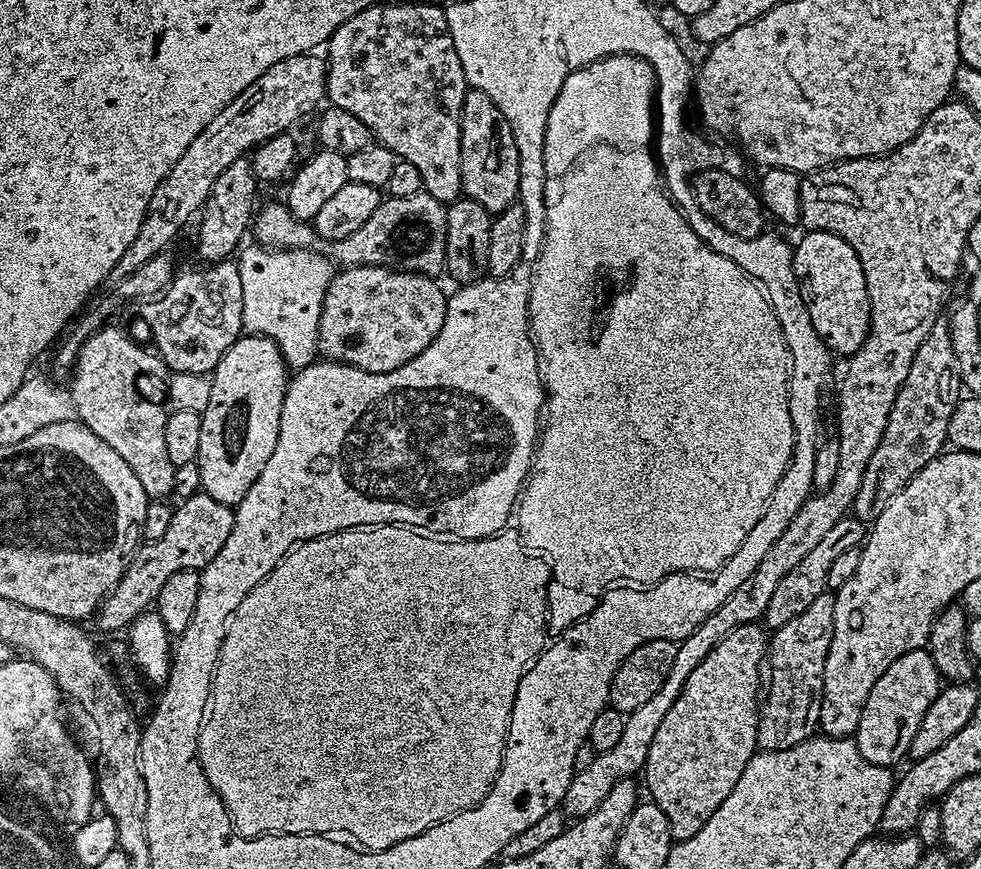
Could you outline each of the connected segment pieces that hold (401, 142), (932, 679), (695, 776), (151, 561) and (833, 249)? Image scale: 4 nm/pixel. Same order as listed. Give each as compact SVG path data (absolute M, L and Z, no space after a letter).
M374 2L366 10L354 14L329 38L326 51L327 91L329 105L340 107L347 114L354 114L372 132L373 137L388 148L397 158L414 162L422 174L423 191L429 192L445 206L460 199L462 186L462 138L460 119L462 102L468 93L466 78L456 78L458 50L450 48L454 42L440 42L438 52L432 54L432 38L412 34L418 26L416 2L406 4L380 4Z
M919 648L902 654L902 658L892 663L890 670L874 682L874 690L870 690L866 706L862 706L862 718L854 737L862 758L871 764L885 766L896 766L900 759L905 759L910 742L914 734L918 734L918 726L941 687L942 677L931 652Z
M755 623L736 628L730 634L726 634L726 638L722 638L722 642L718 642L718 646L714 646L714 650L710 650L710 654L706 654L706 658L702 662L698 662L694 674L690 674L690 678L685 682L679 698L674 702L674 706L670 706L670 710L666 710L666 714L662 718L662 726L658 726L658 731L654 733L654 742L650 742L650 754L644 763L642 777L644 776L644 784L648 787L649 794L652 795L649 796L651 803L657 804L662 810L662 814L666 814L666 818L670 822L670 834L673 841L694 838L694 834L698 834L698 830L702 830L702 826L706 826L706 822L710 822L710 814L714 814L714 810L718 810L718 806L722 806L722 802L726 802L730 790L734 790L734 786L738 786L738 778L742 778L742 770L746 770L750 758L756 755L758 751L756 727L760 721L761 709L758 701L762 696L760 664L762 668L766 660L766 649L770 643L769 637L766 632L764 636L763 631L765 632L765 629L759 623Z
M203 490L188 500L179 501L175 505L166 534L157 540L141 543L136 549L126 574L122 574L118 586L114 586L112 593L101 602L94 623L104 632L127 629L134 618L155 605L158 590L162 590L162 585L166 583L166 578L170 578L170 574L178 574L178 570L187 568L203 570L212 561L214 554L226 546L226 538L230 538L230 530L234 530L235 517L235 511L229 505L210 498Z
M805 231L803 235L794 244L792 269L798 278L802 298L808 305L810 322L829 352L841 358L850 357L860 349L862 342L866 342L868 333L872 331L870 298L862 262L856 251L832 232Z

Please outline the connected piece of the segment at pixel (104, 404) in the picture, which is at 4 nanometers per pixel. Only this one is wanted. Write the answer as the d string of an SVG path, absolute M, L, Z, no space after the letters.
M156 355L152 360L140 360L134 368L108 374L70 374L70 391L78 406L80 423L94 430L106 446L136 467L138 482L152 500L172 496L174 462L166 454L166 369Z

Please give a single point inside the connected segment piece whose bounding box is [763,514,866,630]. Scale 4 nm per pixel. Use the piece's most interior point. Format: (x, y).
(809, 580)

